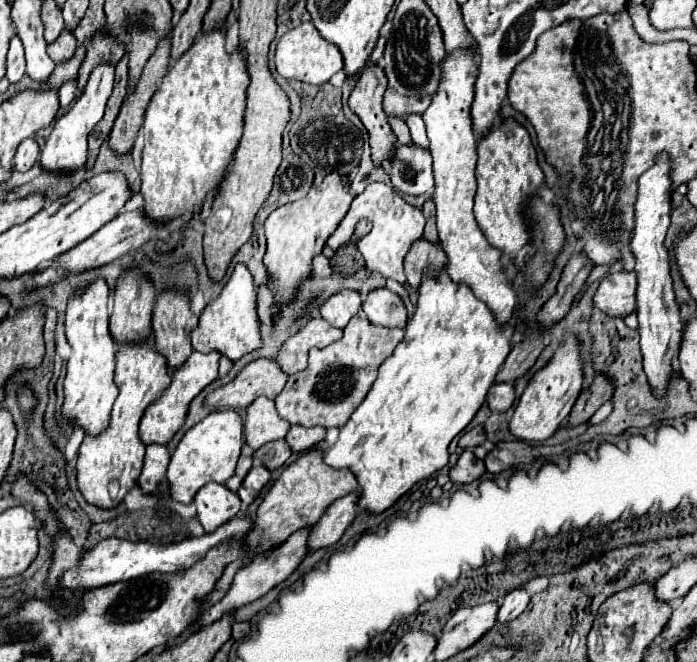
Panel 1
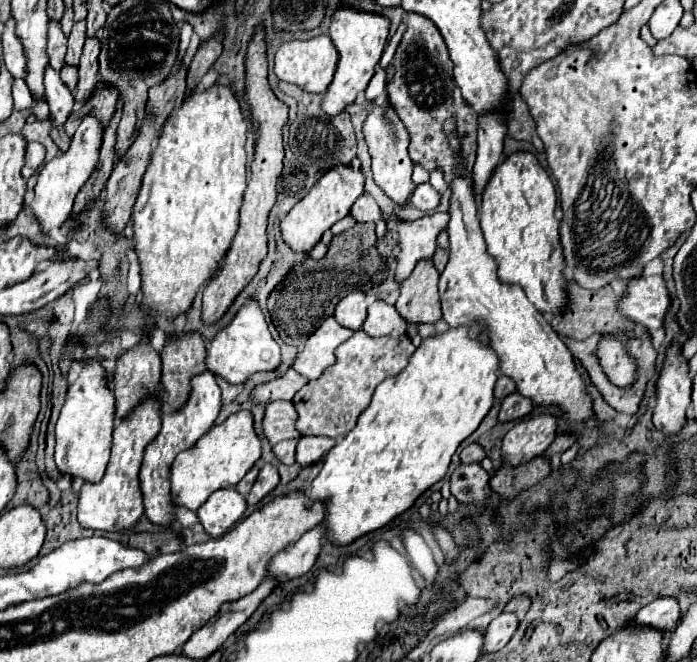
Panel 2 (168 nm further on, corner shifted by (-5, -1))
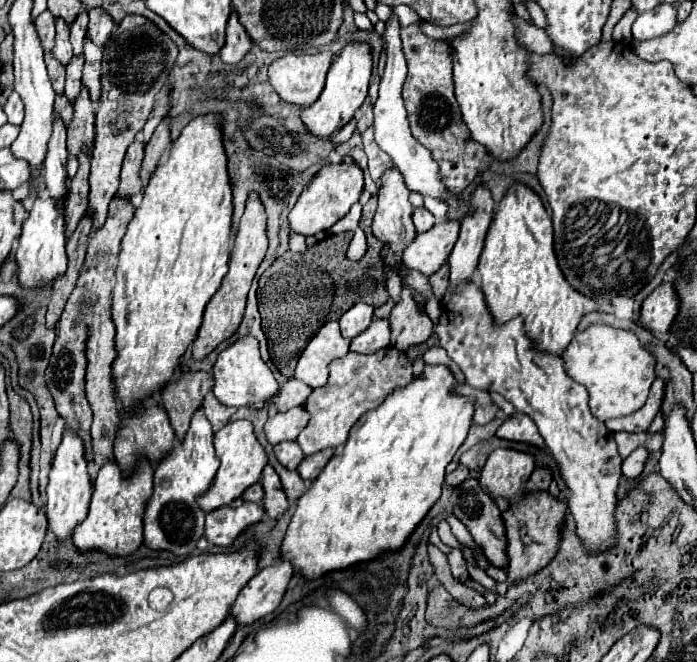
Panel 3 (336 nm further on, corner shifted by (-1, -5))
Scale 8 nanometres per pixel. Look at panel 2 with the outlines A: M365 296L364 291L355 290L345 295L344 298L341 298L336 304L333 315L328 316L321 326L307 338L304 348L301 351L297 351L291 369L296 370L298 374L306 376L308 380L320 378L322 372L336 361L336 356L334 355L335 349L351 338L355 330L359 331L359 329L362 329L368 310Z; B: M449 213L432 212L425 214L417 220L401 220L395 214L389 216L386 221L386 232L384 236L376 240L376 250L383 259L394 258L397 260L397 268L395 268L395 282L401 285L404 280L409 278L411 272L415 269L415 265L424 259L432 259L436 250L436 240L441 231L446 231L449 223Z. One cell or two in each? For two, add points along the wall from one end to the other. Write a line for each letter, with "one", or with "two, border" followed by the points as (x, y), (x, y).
A: two, border (333, 315), (336, 321), (353, 331)
B: one

